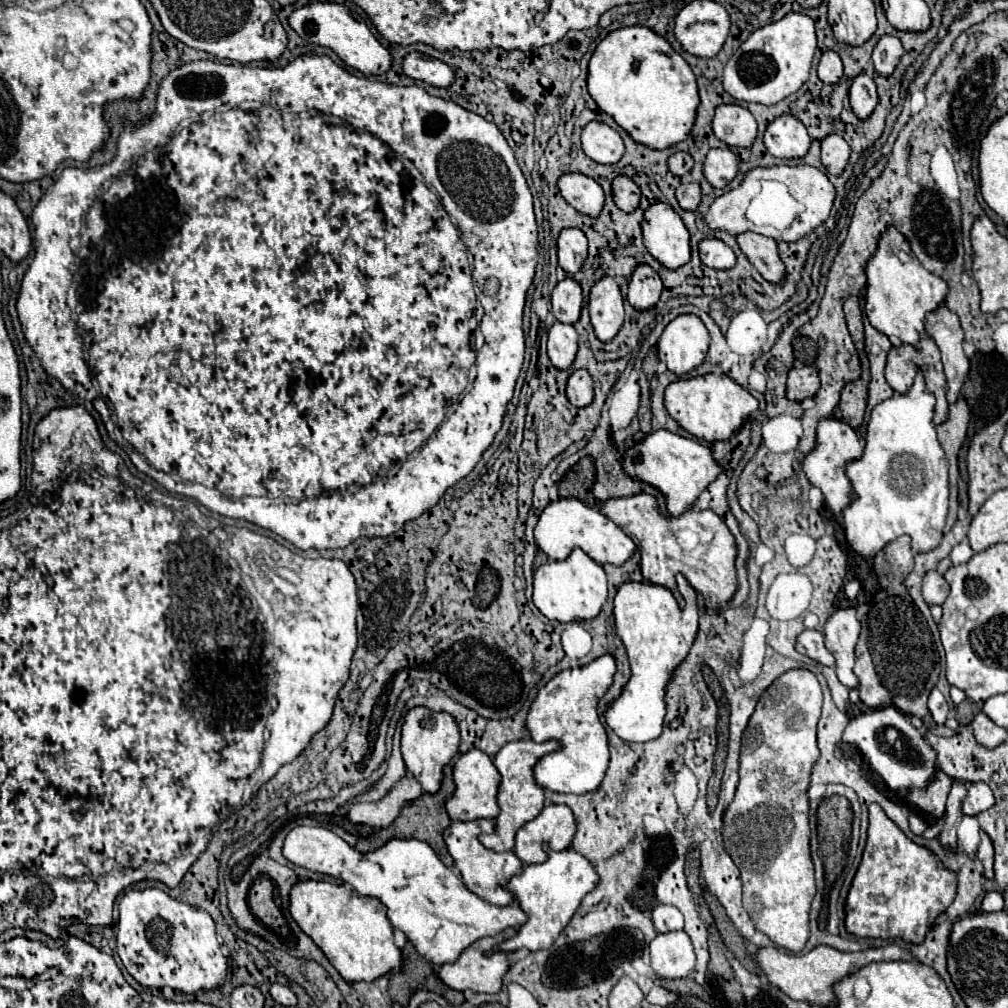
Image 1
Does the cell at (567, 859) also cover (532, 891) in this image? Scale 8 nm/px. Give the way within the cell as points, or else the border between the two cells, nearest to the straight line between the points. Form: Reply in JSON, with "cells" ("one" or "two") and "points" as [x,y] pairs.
{"cells":"one","points":[[544,871]]}

